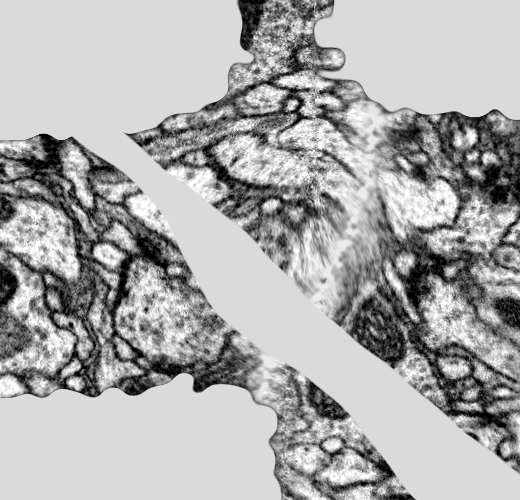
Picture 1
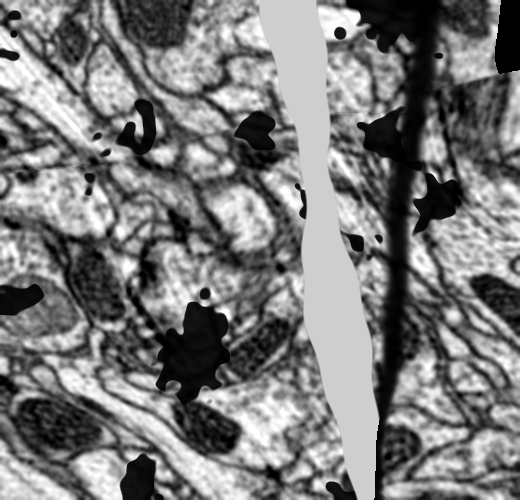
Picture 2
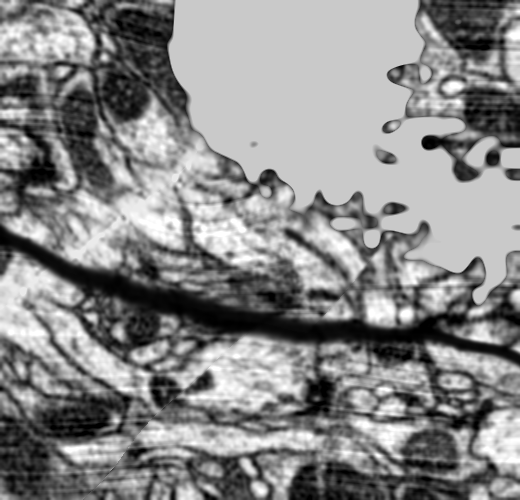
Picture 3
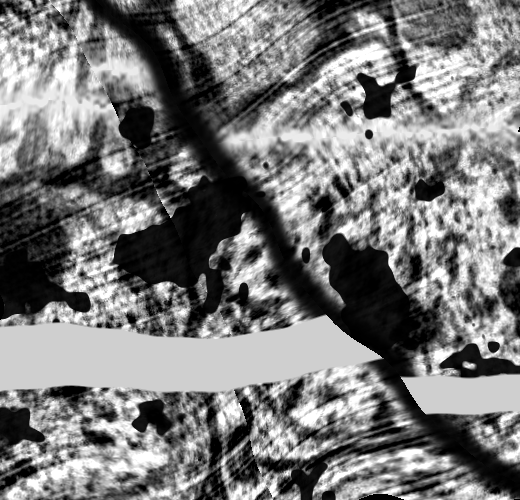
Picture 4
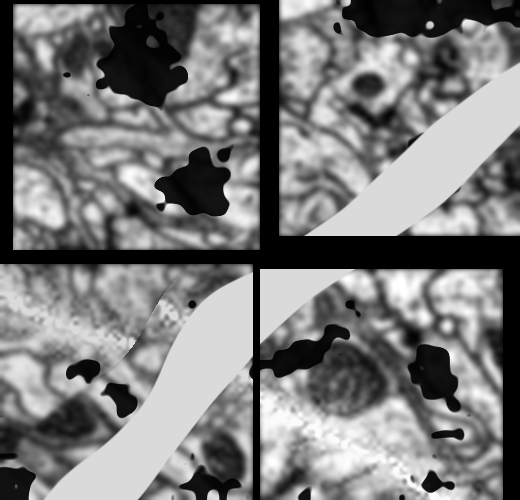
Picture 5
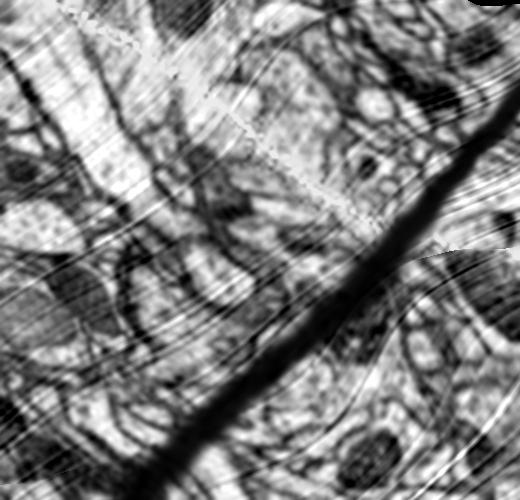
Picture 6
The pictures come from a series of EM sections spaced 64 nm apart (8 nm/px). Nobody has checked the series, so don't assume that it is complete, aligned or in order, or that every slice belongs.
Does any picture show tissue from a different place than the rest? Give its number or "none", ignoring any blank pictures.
4

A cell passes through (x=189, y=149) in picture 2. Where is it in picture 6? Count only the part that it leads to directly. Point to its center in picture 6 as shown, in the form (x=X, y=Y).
(x=184, y=194)

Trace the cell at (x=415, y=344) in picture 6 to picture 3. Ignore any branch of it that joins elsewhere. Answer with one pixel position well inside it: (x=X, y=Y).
(x=452, y=381)

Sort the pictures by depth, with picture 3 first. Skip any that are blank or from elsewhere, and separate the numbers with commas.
3, 1, 5, 2, 6

